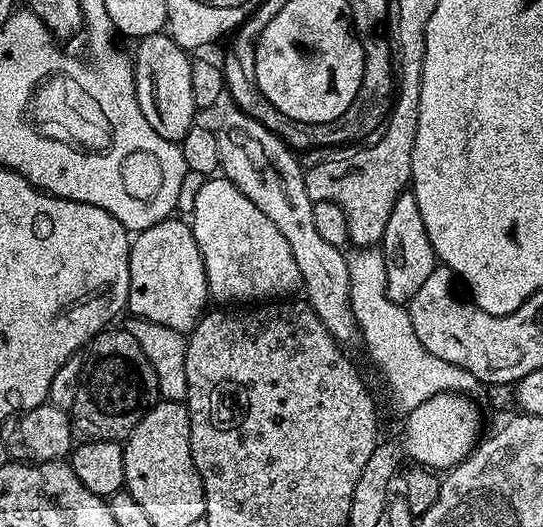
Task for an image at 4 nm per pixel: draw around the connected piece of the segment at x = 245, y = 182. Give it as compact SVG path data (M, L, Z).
M229 109L229 114L221 120L220 126L215 127L216 139L218 140L218 160L223 177L233 182L247 198L254 200L270 220L274 220L274 228L286 236L286 244L290 244L290 252L294 252L294 264L298 264L300 269L300 281L302 290L308 293L307 305L318 316L326 328L333 334L336 341L341 344L357 341L358 327L354 320L354 312L350 304L350 270L348 268L348 258L345 251L334 244L326 244L314 225L313 200L306 192L304 183L304 170L299 157L285 144L277 134L271 134L266 127L258 124L258 120L250 120L240 110Z

